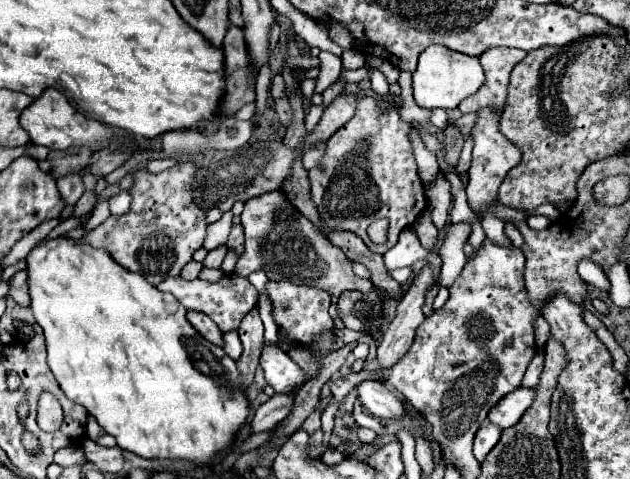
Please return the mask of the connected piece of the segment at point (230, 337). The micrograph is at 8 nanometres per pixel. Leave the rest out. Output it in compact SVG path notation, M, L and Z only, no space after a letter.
M226 332L224 334L224 346L226 354L232 358L232 360L238 360L240 354L242 354L242 344L240 344L240 338L236 332Z

